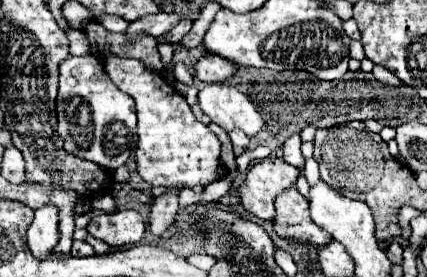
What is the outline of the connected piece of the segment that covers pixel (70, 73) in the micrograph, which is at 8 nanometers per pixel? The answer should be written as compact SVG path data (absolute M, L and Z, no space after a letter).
M92 54L66 58L60 64L58 90L58 130L64 138L64 150L78 154L98 166L116 170L126 164L136 148L136 110L128 94L120 94L104 72L102 62Z

